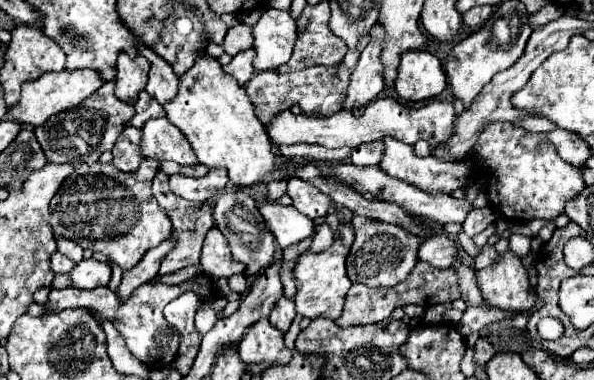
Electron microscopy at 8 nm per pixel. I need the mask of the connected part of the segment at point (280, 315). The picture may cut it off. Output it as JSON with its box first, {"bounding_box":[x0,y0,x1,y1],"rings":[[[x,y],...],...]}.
{"bounding_box":[269,298,297,332],"rings":[[[281,298],[275,304],[275,308],[273,308],[271,316],[269,316],[269,322],[275,328],[281,328],[281,332],[287,332],[289,326],[291,326],[291,322],[293,322],[293,318],[295,318],[295,314],[297,314],[295,312],[295,302],[289,300],[289,298]]]}

